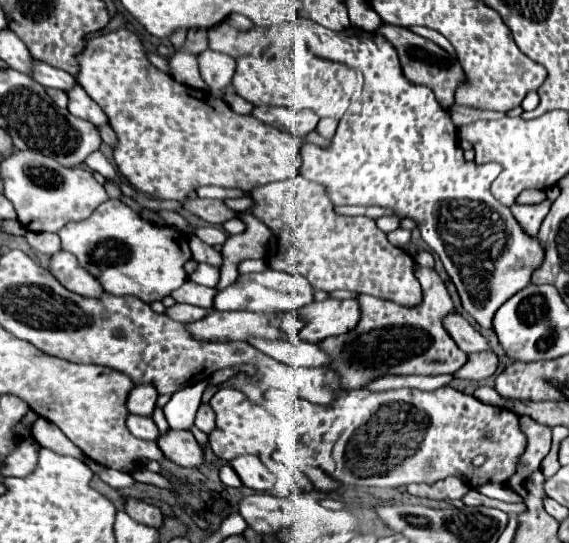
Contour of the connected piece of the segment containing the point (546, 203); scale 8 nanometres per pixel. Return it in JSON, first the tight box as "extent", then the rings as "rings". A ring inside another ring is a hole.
{"extent":[511,200,551,234],"rings":[[[543,200],[539,204],[533,204],[533,206],[519,206],[519,204],[513,204],[511,206],[511,212],[515,214],[517,222],[521,222],[521,226],[527,230],[527,234],[537,234],[539,232],[539,226],[543,222],[543,218],[547,216],[549,208],[551,208],[551,200]]]}

